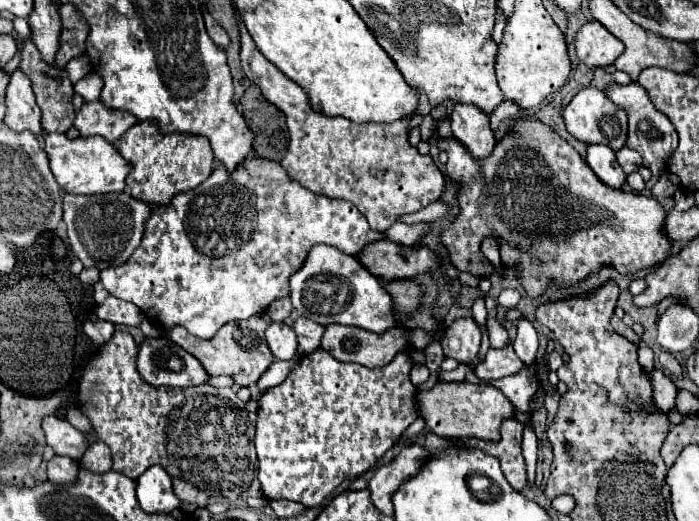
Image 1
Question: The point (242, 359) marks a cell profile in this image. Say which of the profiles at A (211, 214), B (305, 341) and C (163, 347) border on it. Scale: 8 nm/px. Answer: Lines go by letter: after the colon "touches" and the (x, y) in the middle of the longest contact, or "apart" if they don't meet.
A: touches (202, 337)
B: apart
C: touches (189, 353)

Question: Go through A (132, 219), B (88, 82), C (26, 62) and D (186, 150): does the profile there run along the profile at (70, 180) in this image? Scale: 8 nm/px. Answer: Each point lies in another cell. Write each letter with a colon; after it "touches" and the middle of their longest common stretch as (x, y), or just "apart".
A: touches (94, 193)
B: apart
C: touches (54, 132)
D: touches (128, 162)

